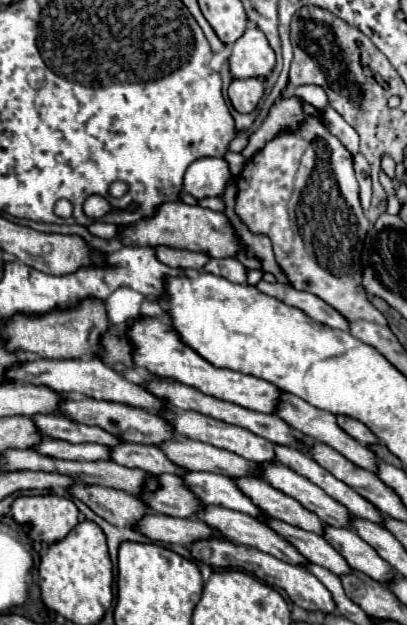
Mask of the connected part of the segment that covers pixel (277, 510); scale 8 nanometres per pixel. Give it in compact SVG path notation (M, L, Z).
M244 477L236 479L236 485L240 487L240 491L244 491L244 495L248 495L248 499L252 499L252 503L256 503L256 507L260 507L270 517L322 535L324 523L314 513L306 511L296 499L284 495L282 491L276 491L266 481L258 477Z

